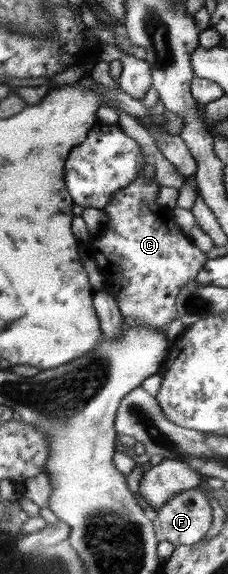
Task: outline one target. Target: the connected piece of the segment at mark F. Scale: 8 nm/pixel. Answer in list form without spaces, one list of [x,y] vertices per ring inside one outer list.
[[[199,489],[174,495],[157,511],[153,521],[160,540],[189,546],[204,539],[212,524],[212,507]]]

